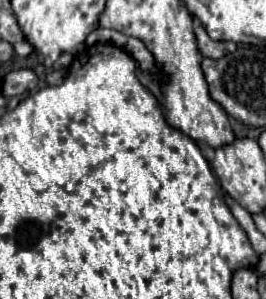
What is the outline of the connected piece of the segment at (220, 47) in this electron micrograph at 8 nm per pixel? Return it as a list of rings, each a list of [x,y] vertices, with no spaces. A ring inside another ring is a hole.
[[[196,25],[194,33],[196,33],[198,49],[200,49],[200,53],[202,53],[204,57],[210,57],[210,59],[222,59],[224,55],[236,51],[236,45],[234,45],[232,41],[212,41],[202,25]]]

